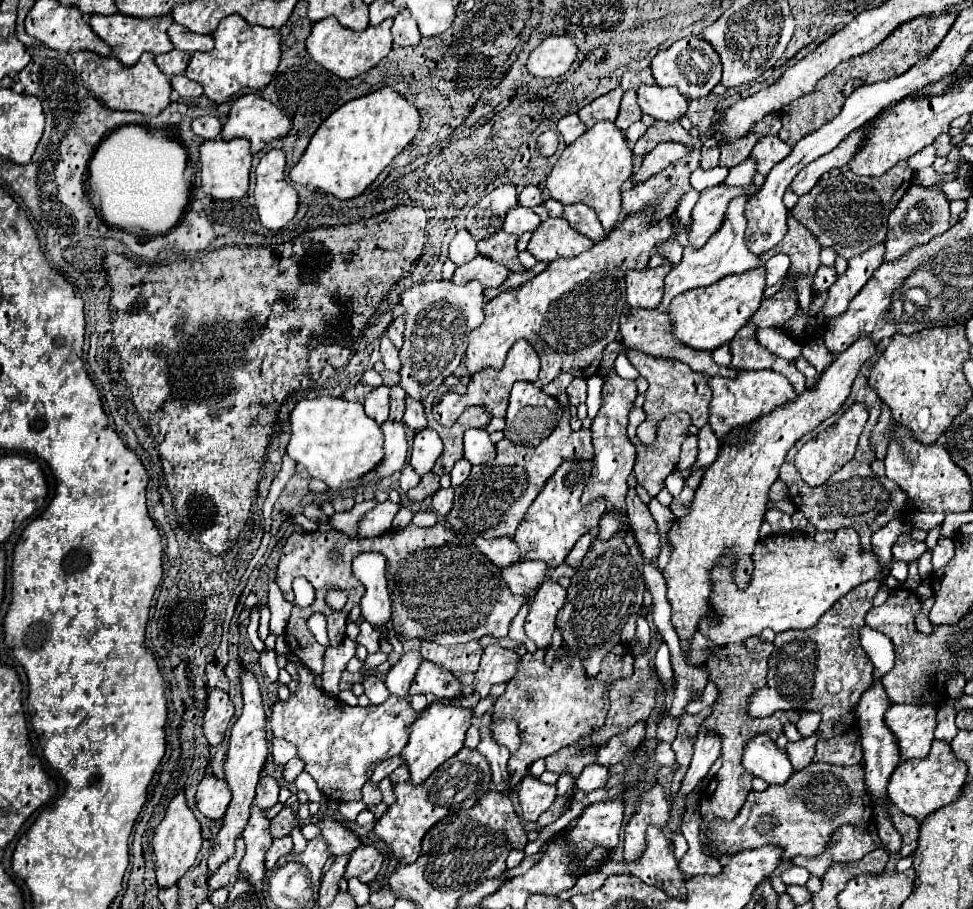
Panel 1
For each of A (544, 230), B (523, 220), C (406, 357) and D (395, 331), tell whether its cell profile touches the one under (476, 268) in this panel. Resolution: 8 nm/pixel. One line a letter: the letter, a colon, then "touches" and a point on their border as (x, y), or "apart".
A: apart
B: apart
C: touches (468, 281)
D: apart

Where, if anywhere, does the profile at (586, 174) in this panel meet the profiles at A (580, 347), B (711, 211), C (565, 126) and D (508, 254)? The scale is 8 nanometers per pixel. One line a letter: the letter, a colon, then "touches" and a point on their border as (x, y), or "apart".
A: touches (615, 225)
B: apart
C: touches (577, 137)
D: apart

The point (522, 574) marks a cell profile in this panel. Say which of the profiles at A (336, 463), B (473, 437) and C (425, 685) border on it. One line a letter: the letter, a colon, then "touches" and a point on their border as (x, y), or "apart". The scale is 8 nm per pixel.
A: apart
B: apart
C: apart

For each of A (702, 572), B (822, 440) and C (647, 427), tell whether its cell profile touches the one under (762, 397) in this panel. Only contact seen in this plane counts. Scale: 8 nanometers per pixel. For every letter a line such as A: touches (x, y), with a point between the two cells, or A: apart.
A: touches (760, 415)
B: apart
C: touches (710, 400)

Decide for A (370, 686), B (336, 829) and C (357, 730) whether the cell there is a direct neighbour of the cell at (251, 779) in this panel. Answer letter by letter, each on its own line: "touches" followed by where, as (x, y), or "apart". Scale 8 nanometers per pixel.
A: apart
B: apart
C: touches (266, 721)

